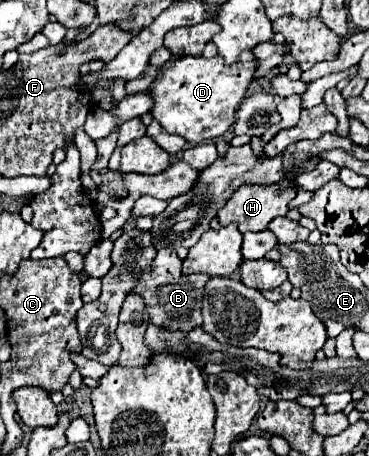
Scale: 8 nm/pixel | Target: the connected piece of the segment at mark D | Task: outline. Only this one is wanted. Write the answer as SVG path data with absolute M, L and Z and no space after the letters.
M245 50L239 54L237 62L227 66L223 58L177 58L173 64L161 68L159 76L147 88L153 96L151 116L157 120L169 134L183 136L191 146L201 142L213 142L223 136L235 122L235 110L243 102L247 86L251 84L255 72L255 58Z

